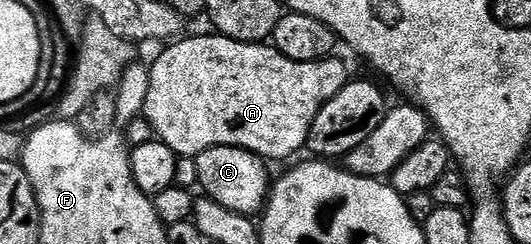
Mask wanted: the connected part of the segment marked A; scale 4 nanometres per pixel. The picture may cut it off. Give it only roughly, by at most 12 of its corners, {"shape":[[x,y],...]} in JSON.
{"shape":[[176,39],[142,115],[179,158],[267,162],[348,83],[336,58]]}

